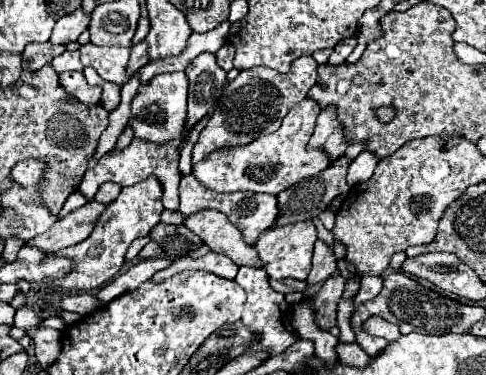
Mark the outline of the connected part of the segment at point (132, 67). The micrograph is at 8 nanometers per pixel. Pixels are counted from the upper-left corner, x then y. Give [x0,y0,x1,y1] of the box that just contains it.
[126,42,148,74]

